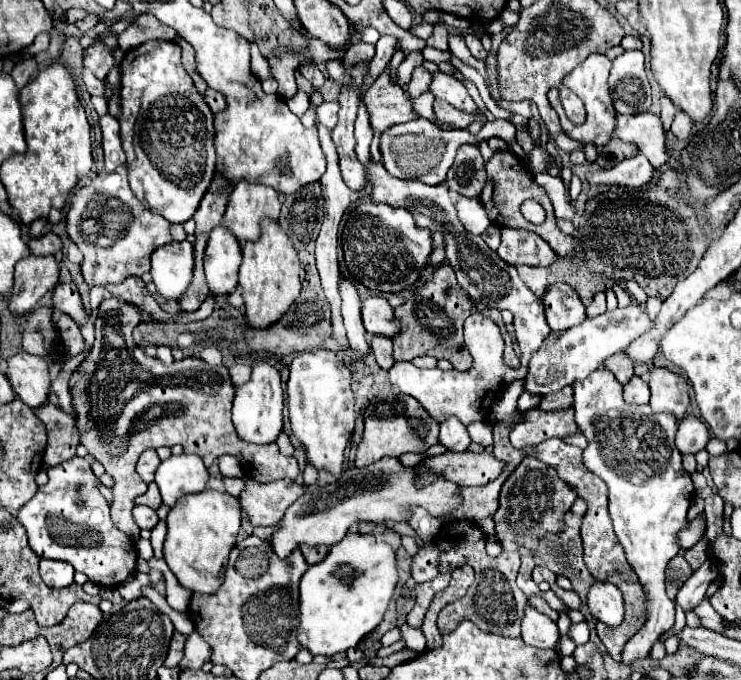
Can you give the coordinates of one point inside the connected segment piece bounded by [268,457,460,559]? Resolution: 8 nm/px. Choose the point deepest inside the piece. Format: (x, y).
(384, 490)

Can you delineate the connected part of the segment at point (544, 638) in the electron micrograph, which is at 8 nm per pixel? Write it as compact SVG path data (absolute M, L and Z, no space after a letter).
M528 605L522 621L522 639L526 645L538 649L556 649L560 633L556 623L548 615L538 613L534 607Z

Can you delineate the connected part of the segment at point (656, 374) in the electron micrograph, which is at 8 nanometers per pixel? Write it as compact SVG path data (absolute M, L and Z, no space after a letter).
M652 369L650 371L650 407L654 413L670 413L678 421L688 415L690 397L688 383L684 377L668 371L668 369Z

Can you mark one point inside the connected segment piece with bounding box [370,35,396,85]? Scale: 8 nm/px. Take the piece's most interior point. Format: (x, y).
(385, 47)

